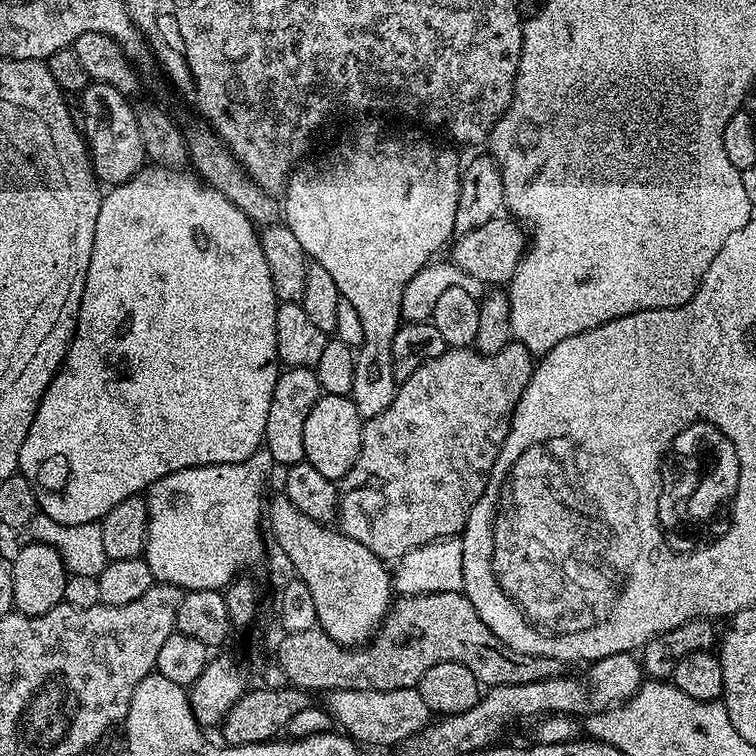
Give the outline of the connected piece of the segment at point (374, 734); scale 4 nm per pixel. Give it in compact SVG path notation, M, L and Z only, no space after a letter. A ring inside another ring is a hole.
M419 687L402 690L338 690L327 693L326 711L332 720L357 743L364 746L396 746L427 725L432 713L422 702Z

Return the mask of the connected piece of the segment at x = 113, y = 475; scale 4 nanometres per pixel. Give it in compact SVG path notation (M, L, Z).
M145 166L141 168L138 174L134 174L134 178L109 187L103 193L100 201L98 222L94 226L94 246L90 250L90 266L86 270L86 282L82 290L80 313L76 319L76 329L72 335L72 341L68 344L68 353L65 354L64 361L60 364L60 369L56 371L56 377L53 378L48 389L42 394L42 402L38 406L34 422L26 434L26 442L22 442L22 450L20 451L18 468L23 476L34 486L34 494L36 495L39 511L54 522L65 524L66 526L95 524L103 520L106 514L110 514L110 510L114 510L114 506L118 506L118 502L122 502L131 496L141 495L150 485L158 482L158 478L162 478L166 474L177 472L183 468L197 468L207 464L240 464L243 460L249 460L255 452L261 451L264 442L264 431L266 430L266 417L270 415L270 398L274 398L274 386L282 371L276 355L277 307L278 301L274 294L274 282L270 278L270 266L266 266L266 258L262 254L257 225L238 206L230 202L230 199L226 198L225 194L219 193L214 186L204 183L199 176L188 170Z

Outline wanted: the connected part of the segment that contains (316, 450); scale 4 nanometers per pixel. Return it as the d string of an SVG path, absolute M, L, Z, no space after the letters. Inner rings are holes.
M321 395L314 402L309 416L306 418L306 430L302 433L304 458L306 463L314 466L327 480L341 481L344 475L354 466L358 458L358 450L362 446L361 420L354 402L348 396Z

